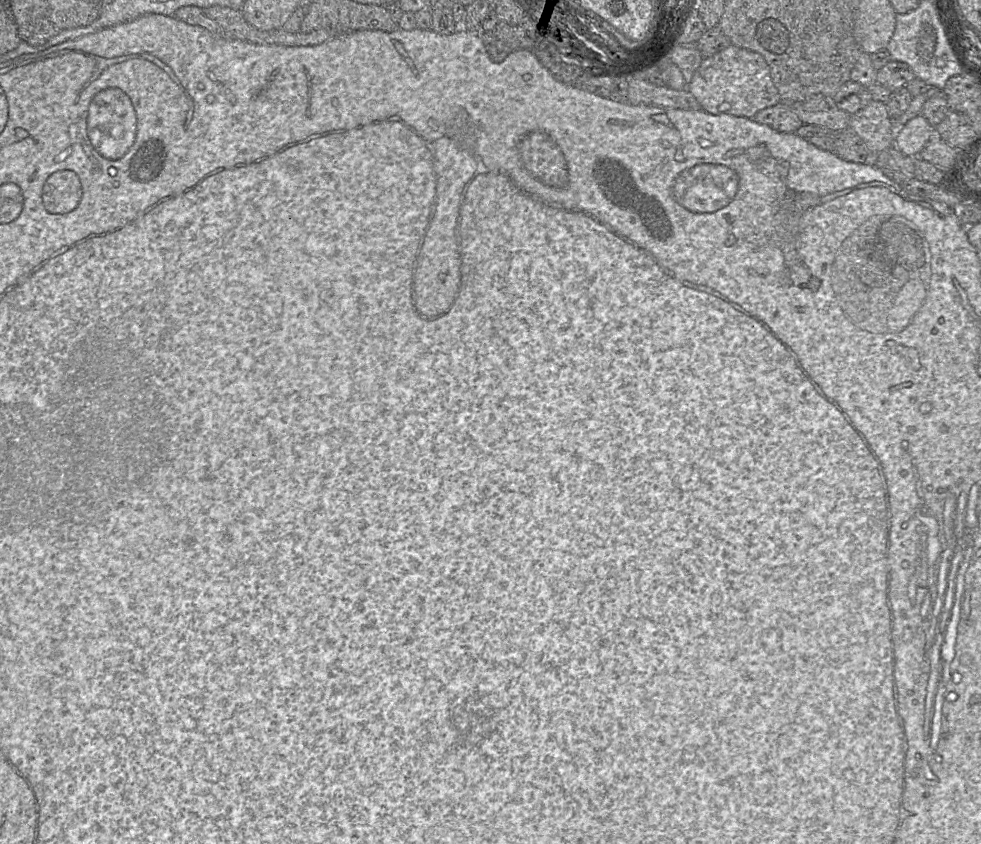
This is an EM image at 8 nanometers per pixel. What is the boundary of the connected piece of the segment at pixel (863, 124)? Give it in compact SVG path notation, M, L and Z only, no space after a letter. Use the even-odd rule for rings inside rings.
M871 100L852 114L849 127L862 139L871 153L881 152L894 144L895 124L886 104Z

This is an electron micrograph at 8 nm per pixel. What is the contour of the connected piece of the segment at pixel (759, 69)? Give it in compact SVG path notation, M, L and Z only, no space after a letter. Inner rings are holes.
M732 44L710 57L704 57L687 89L699 102L701 110L710 114L753 118L757 112L781 102L765 58Z

